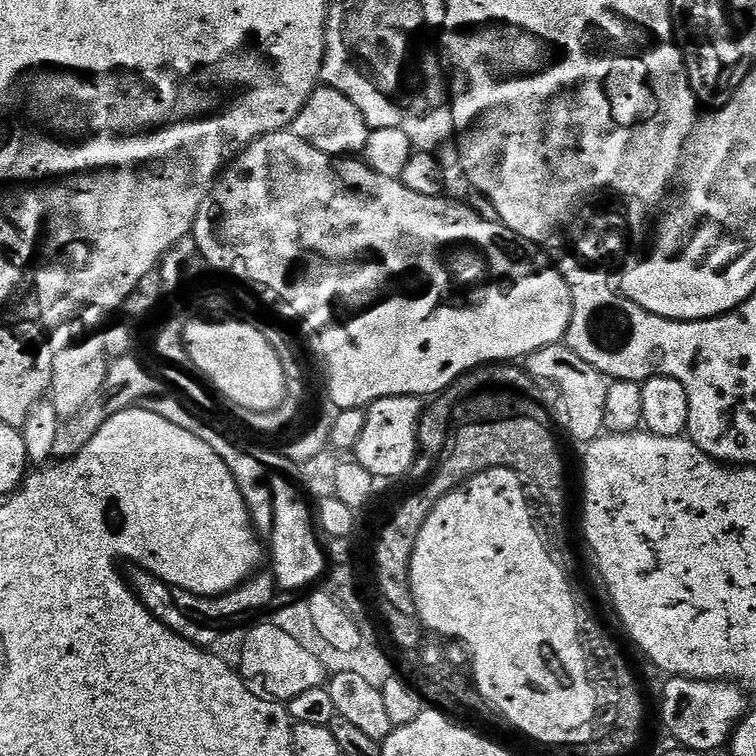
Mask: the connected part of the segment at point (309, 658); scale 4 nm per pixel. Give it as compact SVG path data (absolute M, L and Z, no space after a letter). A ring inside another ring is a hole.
M270 622L257 623L245 635L238 671L248 682L260 680L261 686L265 688L263 691L276 702L298 698L298 694L321 687L326 680L326 675L324 676L326 665L318 658L314 658L314 654L310 654L310 650L306 650L302 642L294 642L294 638L286 634L286 630L278 630L278 626Z

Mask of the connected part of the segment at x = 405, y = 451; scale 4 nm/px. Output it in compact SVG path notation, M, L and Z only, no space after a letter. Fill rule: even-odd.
M391 396L369 404L366 426L362 426L362 438L358 438L358 446L354 450L355 463L366 466L372 477L385 476L395 481L399 476L406 475L418 457L424 404L425 401L418 396Z

